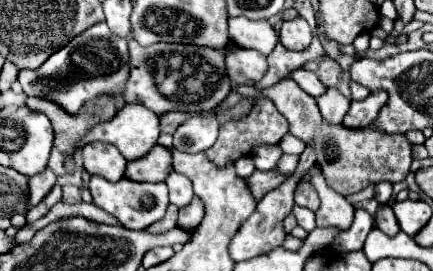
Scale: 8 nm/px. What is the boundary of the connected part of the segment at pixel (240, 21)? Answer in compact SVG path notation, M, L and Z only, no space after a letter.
M230 17L228 27L230 27L230 41L242 49L256 49L256 51L268 55L278 41L278 37L268 21Z

